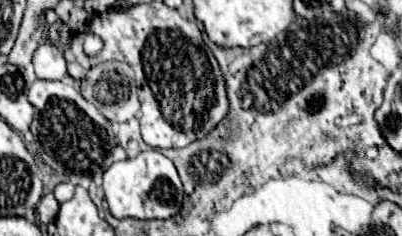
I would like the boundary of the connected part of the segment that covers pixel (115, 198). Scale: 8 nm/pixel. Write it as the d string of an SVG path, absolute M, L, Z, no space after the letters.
M147 150L137 158L115 162L103 176L103 190L109 212L115 218L167 220L177 216L183 204L183 184L179 180L177 168L159 150Z

